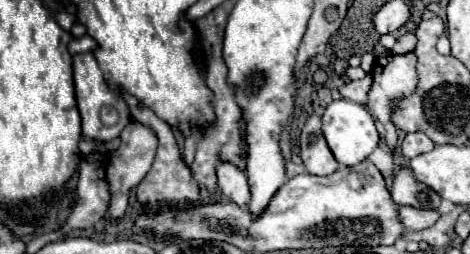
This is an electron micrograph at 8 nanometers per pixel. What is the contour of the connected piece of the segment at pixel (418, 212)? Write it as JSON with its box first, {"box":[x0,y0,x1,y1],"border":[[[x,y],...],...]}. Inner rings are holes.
{"box":[400,207,440,231],"border":[[[400,207],[400,221],[408,231],[420,231],[434,225],[440,219],[440,211],[428,211],[422,207]]]}

